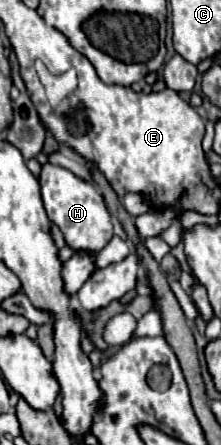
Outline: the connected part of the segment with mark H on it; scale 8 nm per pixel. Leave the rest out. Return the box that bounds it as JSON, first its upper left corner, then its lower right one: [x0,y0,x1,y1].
[39,163,113,253]

